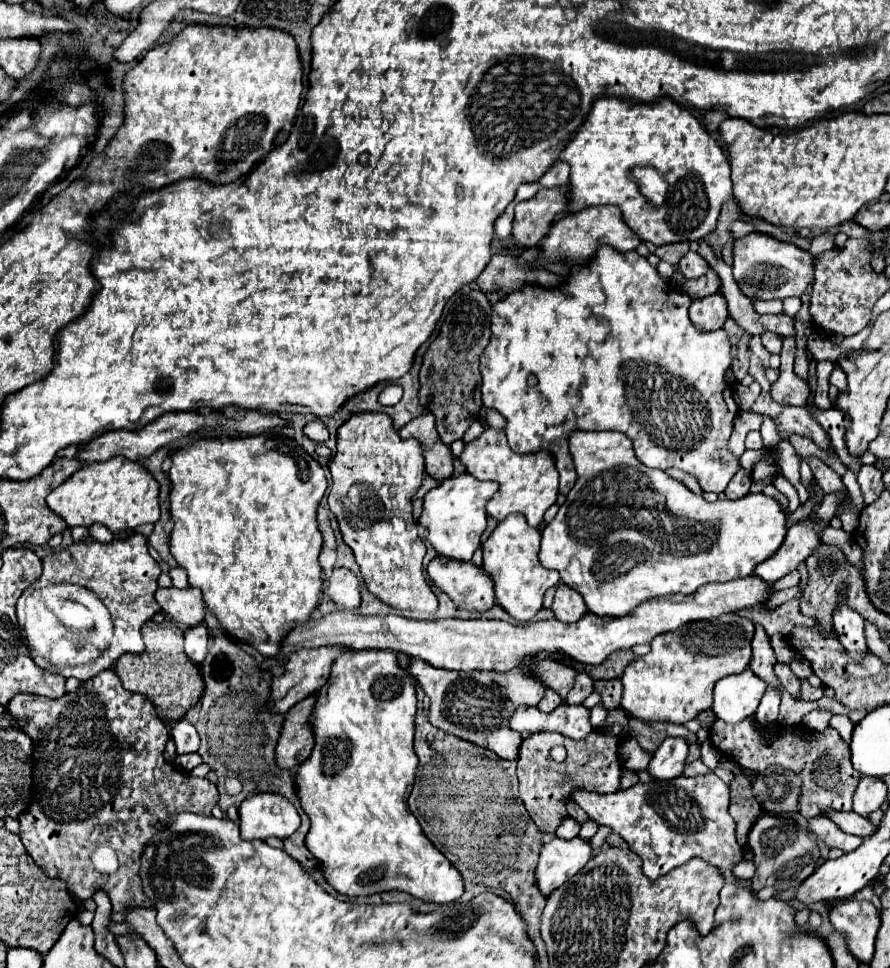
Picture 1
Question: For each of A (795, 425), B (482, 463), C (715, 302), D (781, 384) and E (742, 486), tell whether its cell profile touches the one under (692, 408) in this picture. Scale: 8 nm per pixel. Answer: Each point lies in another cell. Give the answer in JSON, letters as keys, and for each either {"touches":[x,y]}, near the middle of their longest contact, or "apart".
{"A":"apart","B":{"touches":[534,452]},"C":{"touches":[695,325]},"D":"apart","E":{"touches":[731,479]}}

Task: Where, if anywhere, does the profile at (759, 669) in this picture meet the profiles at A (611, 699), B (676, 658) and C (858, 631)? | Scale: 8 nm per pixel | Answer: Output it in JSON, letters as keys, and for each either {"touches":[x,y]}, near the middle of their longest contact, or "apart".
{"A":"apart","B":{"touches":[751,646]},"C":"apart"}

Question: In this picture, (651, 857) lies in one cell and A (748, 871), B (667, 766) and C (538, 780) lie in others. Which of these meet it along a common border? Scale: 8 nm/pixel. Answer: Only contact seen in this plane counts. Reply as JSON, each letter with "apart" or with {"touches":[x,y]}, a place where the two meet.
{"A":{"touches":[736,865]},"B":{"touches":[668,780]},"C":{"touches":[590,791]}}

